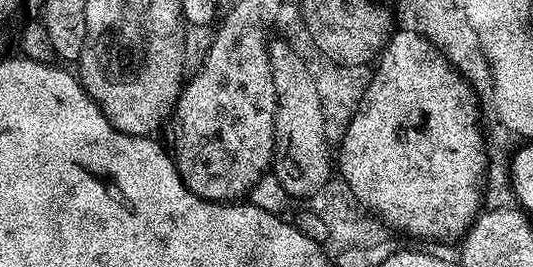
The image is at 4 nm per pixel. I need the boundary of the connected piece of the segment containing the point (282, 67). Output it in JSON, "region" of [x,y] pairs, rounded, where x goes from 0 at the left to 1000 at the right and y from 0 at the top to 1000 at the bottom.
{"region":[[[510,139],[501,165],[508,213],[512,330],[523,363],[523,416],[516,438],[516,603],[512,655],[525,682],[529,723],[561,749],[580,723],[595,723],[610,693],[625,633],[625,577],[614,566],[617,528],[612,457],[602,434],[600,348],[595,345],[593,266],[531,142]]]}

